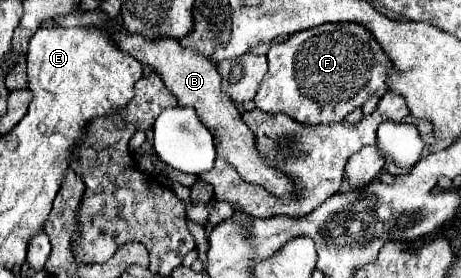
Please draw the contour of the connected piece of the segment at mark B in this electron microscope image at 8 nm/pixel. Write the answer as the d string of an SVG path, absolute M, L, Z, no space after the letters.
M121 29L121 33L115 37L115 43L121 49L129 51L131 57L141 61L143 65L151 65L153 71L163 79L165 87L177 97L181 107L193 107L197 111L201 123L205 127L209 127L211 133L215 135L215 139L219 141L219 147L217 147L219 155L223 159L227 159L237 169L237 173L243 177L243 181L263 185L277 197L293 197L293 193L295 193L293 183L277 169L271 169L259 157L251 129L243 123L241 113L235 107L235 103L229 101L229 97L225 97L225 93L221 89L221 75L219 75L217 67L207 57L201 57L195 49L181 47L177 39L167 37L167 39L149 41L143 37L129 35L125 29Z

